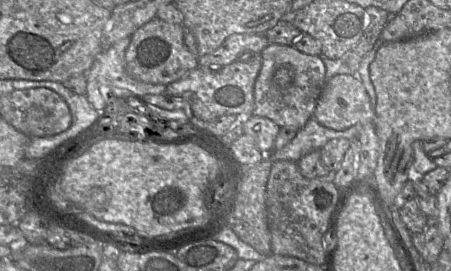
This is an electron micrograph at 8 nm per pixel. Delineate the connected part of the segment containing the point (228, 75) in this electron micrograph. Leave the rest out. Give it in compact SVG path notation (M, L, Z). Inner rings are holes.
M260 53L244 54L223 67L199 66L183 78L168 84L165 92L188 101L194 116L204 122L225 114L250 117L254 110L254 84L261 66Z

